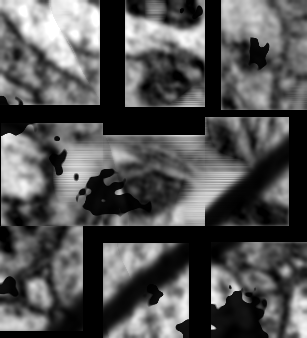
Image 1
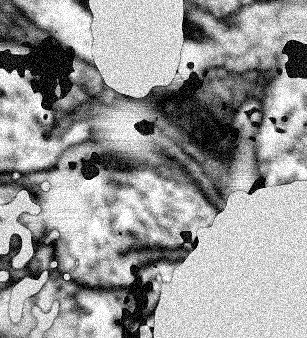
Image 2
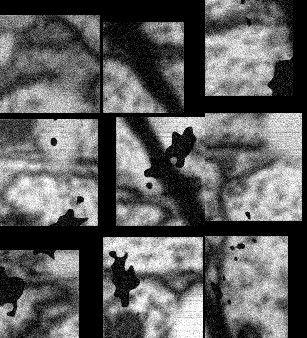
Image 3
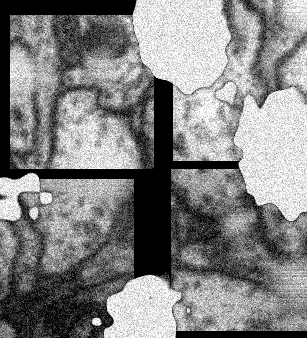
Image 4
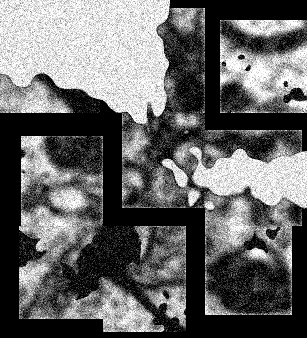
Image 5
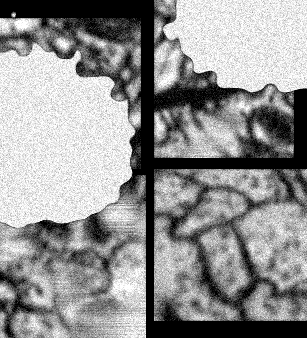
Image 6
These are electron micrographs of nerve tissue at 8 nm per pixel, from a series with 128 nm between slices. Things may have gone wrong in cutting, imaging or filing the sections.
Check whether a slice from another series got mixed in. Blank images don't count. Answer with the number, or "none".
6

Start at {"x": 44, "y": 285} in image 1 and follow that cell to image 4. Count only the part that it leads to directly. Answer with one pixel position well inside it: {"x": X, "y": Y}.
{"x": 74, "y": 77}

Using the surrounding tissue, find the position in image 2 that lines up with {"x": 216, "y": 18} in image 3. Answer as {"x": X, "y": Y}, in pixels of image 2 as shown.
{"x": 83, "y": 148}

